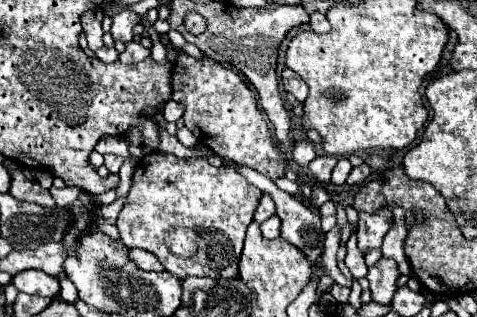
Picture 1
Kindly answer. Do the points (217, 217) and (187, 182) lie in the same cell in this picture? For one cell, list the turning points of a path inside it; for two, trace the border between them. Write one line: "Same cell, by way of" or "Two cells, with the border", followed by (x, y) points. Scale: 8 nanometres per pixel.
Same cell, by way of (204, 213)

